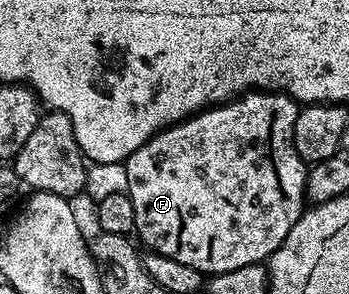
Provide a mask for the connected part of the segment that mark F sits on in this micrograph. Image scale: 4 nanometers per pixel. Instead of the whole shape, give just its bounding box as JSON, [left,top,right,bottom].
[125,90,308,276]

